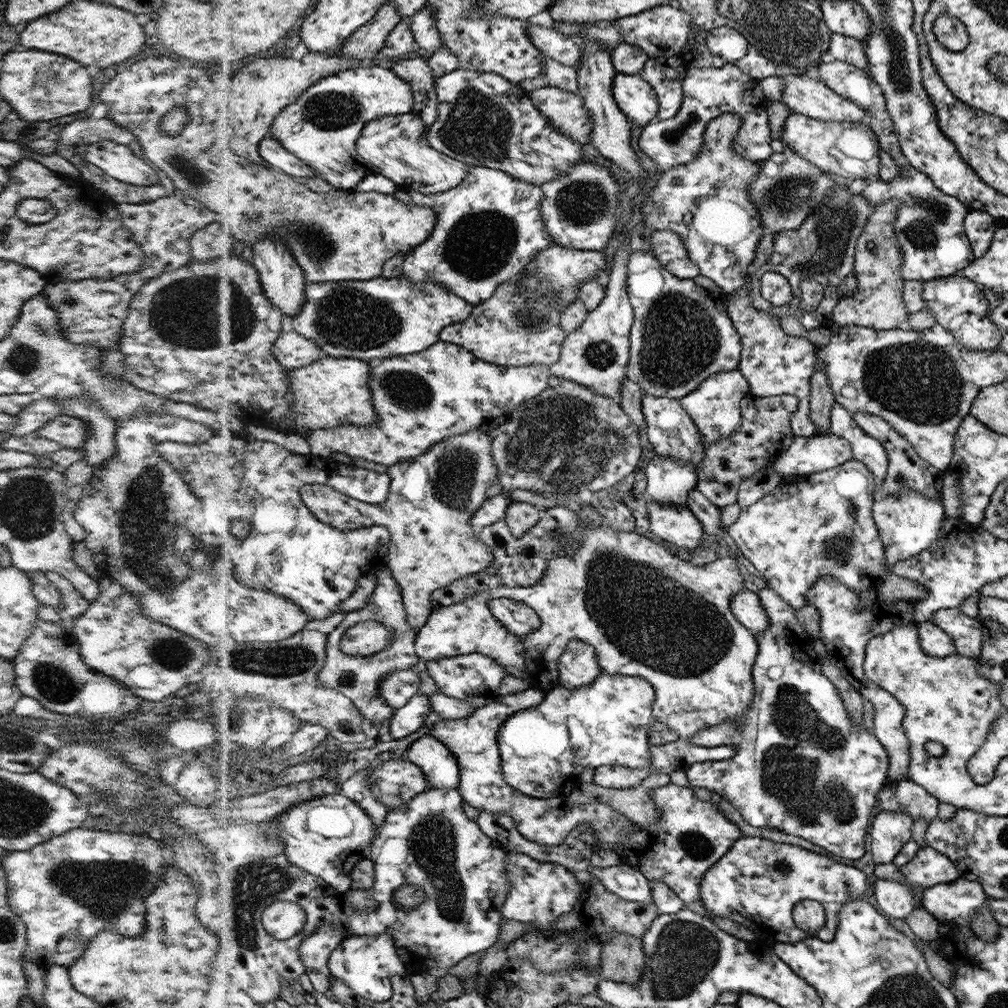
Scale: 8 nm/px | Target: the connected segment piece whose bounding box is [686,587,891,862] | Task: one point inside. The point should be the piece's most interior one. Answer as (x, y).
(798, 769)

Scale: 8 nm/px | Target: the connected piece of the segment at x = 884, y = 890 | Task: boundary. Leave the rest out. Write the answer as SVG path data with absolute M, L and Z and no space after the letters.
M879 878L874 883L874 896L878 908L888 914L890 920L904 919L915 909L913 888L906 883Z

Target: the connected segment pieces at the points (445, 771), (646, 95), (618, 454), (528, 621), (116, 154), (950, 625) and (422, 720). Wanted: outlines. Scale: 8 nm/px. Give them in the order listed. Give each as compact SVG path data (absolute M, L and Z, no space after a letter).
M426 735L417 740L406 754L410 761L424 769L430 781L428 791L460 789L463 779L460 761L444 742L433 735Z
M617 72L613 80L612 92L623 113L638 125L655 121L659 112L659 101L655 89L638 74Z
M551 376L546 391L538 397L528 399L512 411L507 423L490 432L492 436L492 456L500 470L510 470L512 476L498 476L498 482L504 491L521 489L533 493L544 492L545 497L553 500L560 498L561 493L589 495L591 492L610 488L622 478L628 476L640 460L647 443L646 434L625 413L618 400L599 395L586 385L576 381Z
M494 599L490 601L492 616L496 617L511 634L523 638L533 634L542 626L539 613L523 602L512 599Z
M98 141L88 145L87 159L116 180L134 186L150 186L159 181L154 165L144 163L128 146Z
M945 608L935 612L932 620L955 640L956 653L976 662L982 655L984 624L962 612L959 608Z
M426 694L416 695L404 708L396 712L396 720L390 724L391 736L400 740L418 732L426 724L426 718L434 712L431 698Z

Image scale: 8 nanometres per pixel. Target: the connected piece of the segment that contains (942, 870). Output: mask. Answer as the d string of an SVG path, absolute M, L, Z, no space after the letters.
M920 847L916 858L900 867L900 870L909 884L925 889L962 876L962 871L950 859L931 847Z

